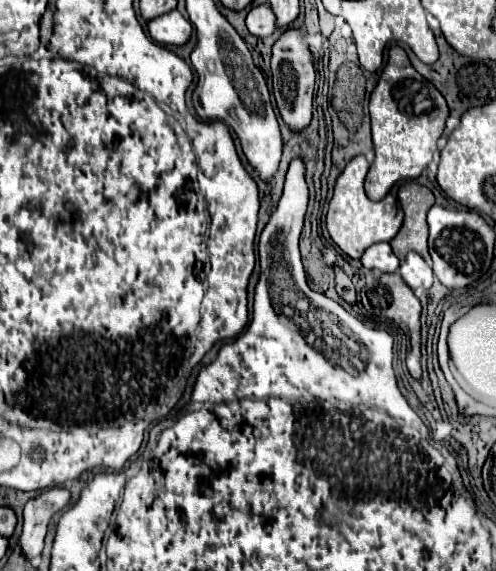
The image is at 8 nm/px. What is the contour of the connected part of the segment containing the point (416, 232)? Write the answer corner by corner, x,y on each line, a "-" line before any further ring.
405,182
399,192
397,200
403,208
405,220
397,236
389,242
393,248
393,254
397,254
399,260
407,256
407,252
417,252
425,260
429,258
427,252
427,210
435,204
433,192
417,182

